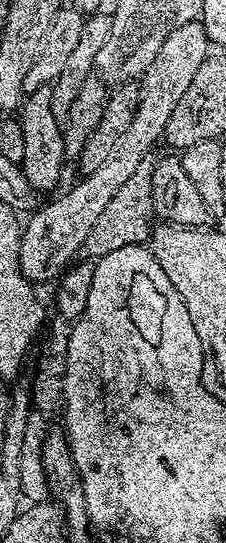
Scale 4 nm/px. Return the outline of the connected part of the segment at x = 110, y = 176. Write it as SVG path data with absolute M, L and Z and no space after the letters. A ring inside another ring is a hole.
M202 21L181 24L181 28L173 28L173 32L165 36L165 44L161 44L153 64L149 64L147 71L141 75L139 97L135 103L135 111L131 113L131 123L129 128L125 128L121 140L113 144L113 152L92 174L82 179L84 182L80 186L45 203L39 211L36 209L30 215L32 218L22 227L19 267L28 283L54 283L72 265L82 241L96 223L97 216L101 215L109 200L120 191L121 184L133 175L137 166L148 159L147 153L154 148L155 141L158 138L160 141L166 135L173 108L177 108L181 96L185 96L189 84L193 84L193 76L197 76L197 68L201 68L208 53L209 41Z

